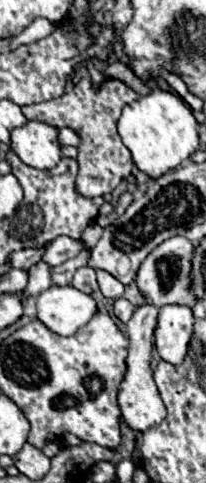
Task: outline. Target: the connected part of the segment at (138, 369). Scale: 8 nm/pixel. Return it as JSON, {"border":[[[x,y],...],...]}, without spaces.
{"border":[[[147,304],[141,308],[135,308],[133,318],[127,322],[127,336],[129,336],[129,356],[127,356],[127,370],[123,374],[123,382],[119,386],[117,404],[121,410],[121,418],[125,424],[135,432],[145,432],[153,426],[159,426],[165,418],[165,404],[159,396],[159,390],[155,386],[153,370],[151,370],[151,358],[153,358],[153,330],[157,322],[157,308]]]}

